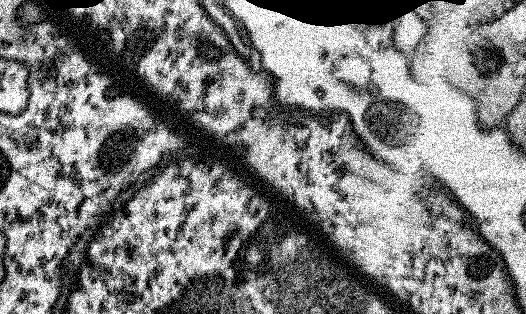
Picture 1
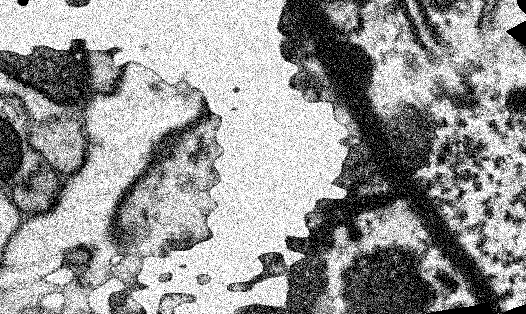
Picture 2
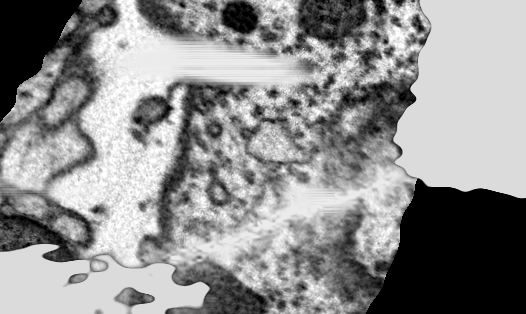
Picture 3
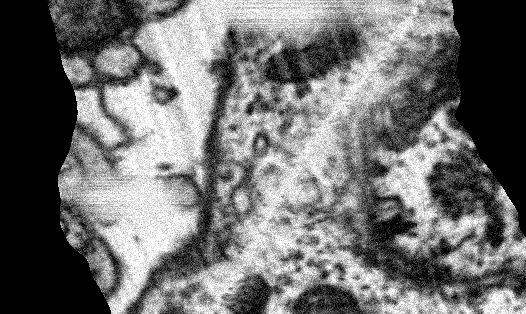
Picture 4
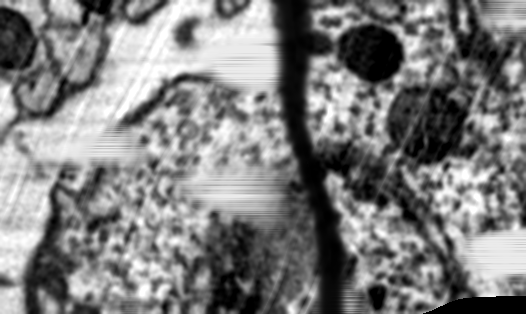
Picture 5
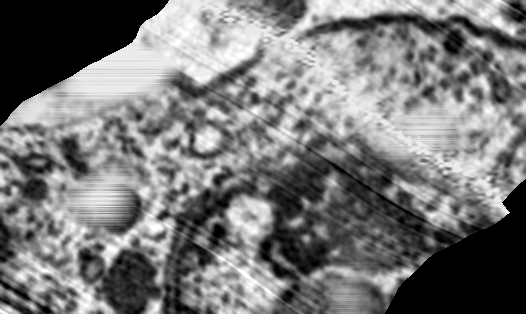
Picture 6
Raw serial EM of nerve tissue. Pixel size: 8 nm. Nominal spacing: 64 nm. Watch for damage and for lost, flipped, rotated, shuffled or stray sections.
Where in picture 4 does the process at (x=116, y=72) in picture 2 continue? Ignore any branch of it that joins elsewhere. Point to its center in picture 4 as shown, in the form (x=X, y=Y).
(x=117, y=58)

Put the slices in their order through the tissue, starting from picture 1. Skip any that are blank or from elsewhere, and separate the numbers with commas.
1, 6, 5, 2, 4, 3

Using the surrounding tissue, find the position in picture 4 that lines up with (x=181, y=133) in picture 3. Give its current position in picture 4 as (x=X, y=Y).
(x=214, y=183)

